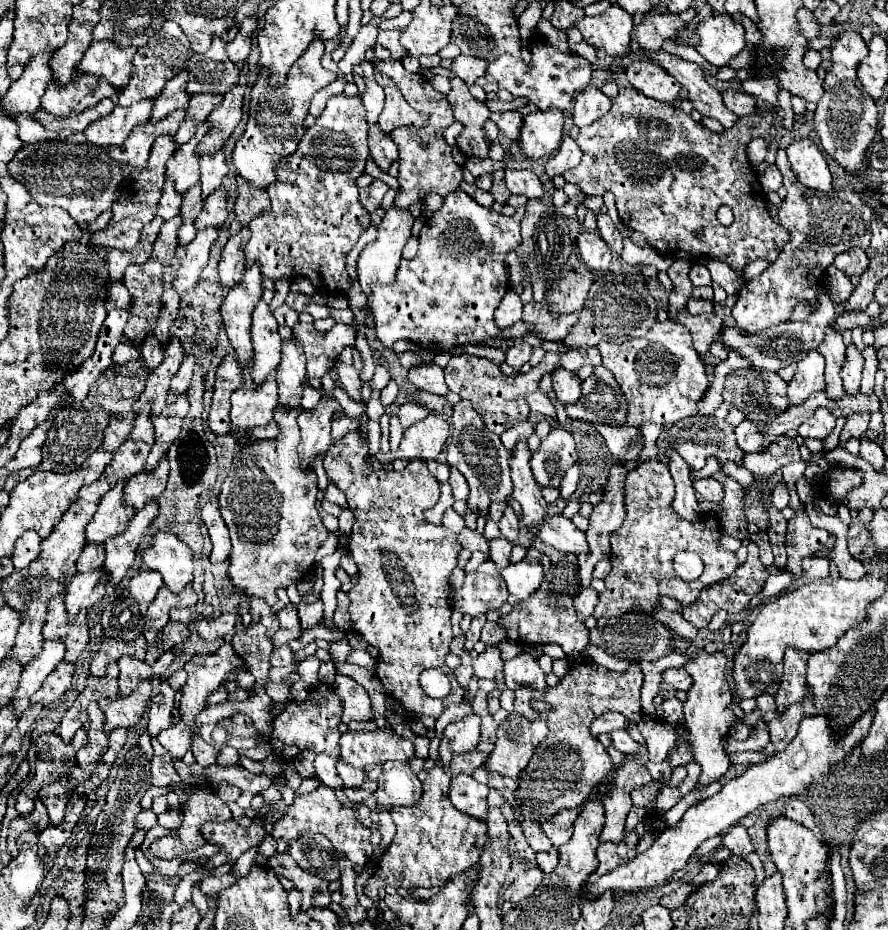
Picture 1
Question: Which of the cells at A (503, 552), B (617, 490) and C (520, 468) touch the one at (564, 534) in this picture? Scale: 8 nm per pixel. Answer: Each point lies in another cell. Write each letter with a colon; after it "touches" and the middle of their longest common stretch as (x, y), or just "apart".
A: apart
B: touches (587, 543)
C: touches (538, 524)

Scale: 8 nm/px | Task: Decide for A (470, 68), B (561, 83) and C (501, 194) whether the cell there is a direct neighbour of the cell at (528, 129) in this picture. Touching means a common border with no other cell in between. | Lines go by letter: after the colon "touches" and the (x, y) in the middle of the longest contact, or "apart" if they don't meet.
A: apart
B: touches (551, 108)
C: apart

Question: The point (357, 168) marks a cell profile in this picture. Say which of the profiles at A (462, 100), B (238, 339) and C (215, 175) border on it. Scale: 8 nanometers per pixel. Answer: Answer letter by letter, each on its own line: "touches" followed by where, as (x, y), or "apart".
A: apart
B: touches (258, 265)
C: apart

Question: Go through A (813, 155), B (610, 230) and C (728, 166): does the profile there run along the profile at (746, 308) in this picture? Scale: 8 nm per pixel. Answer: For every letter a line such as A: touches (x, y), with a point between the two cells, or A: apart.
A: touches (797, 178)
B: apart
C: touches (784, 243)

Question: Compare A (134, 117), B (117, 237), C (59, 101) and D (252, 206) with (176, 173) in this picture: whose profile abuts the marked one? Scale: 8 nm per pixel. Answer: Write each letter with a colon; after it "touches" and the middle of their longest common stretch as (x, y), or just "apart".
A: apart
B: touches (167, 162)
C: apart
D: apart

